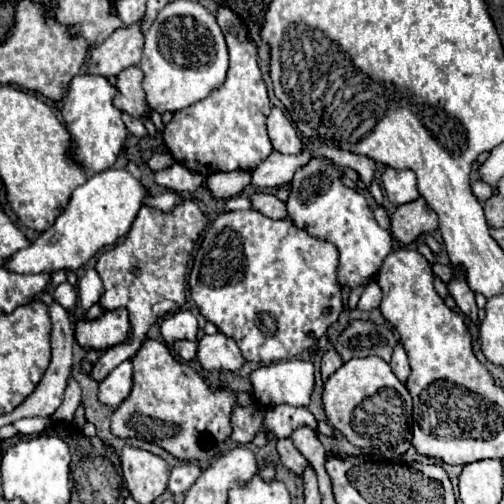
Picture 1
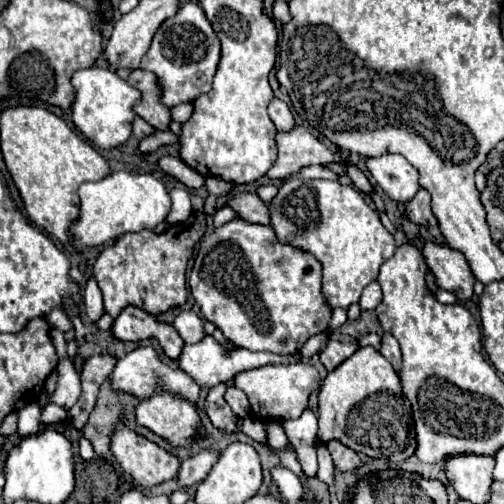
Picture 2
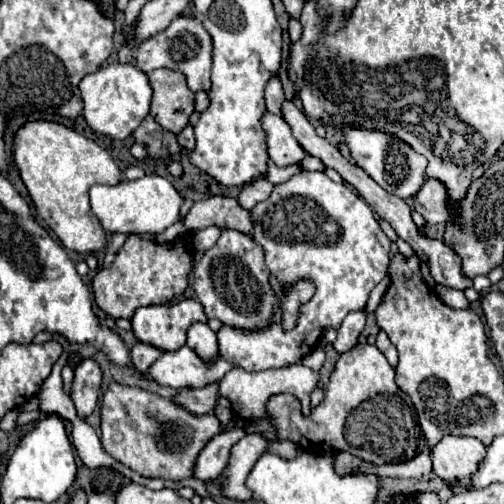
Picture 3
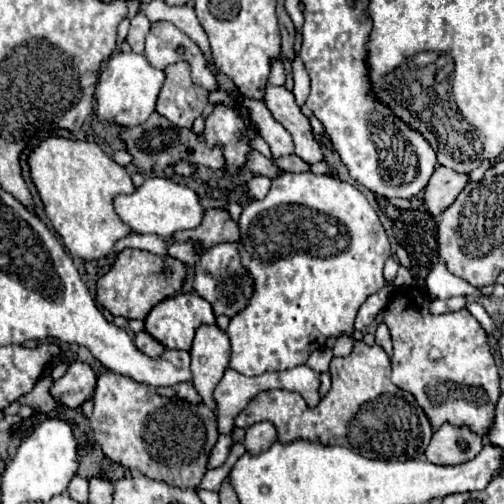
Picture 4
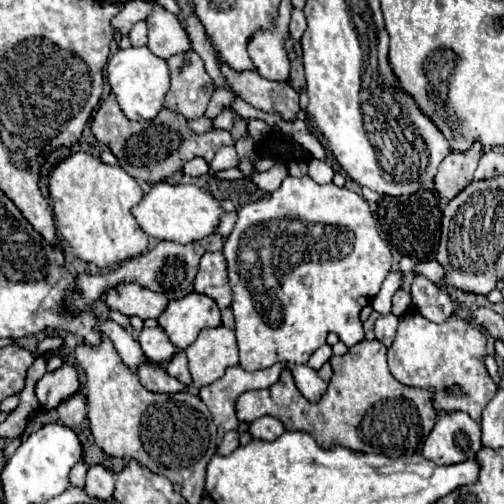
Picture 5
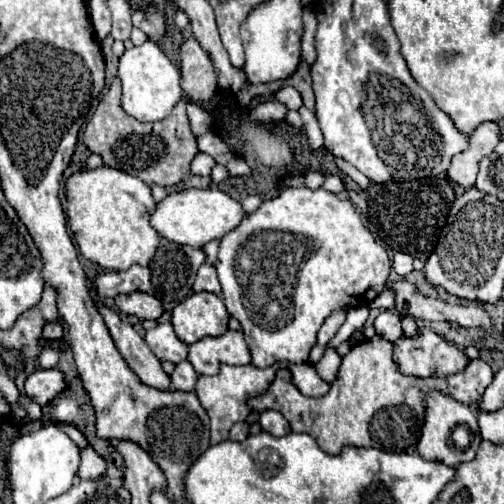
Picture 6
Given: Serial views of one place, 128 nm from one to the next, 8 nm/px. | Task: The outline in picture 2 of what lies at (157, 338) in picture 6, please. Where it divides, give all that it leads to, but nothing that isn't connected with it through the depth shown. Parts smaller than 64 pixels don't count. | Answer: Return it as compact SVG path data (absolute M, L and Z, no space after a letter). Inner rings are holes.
M140 346L140 348L132 350L130 354L126 354L122 360L118 360L116 368L112 372L112 386L118 392L130 392L138 398L148 398L148 396L152 396L152 392L162 392L162 390L172 392L176 396L184 396L190 402L198 400L198 396L200 396L200 386L190 376L186 376L182 370L172 370L170 366L166 366L158 358L158 354L152 346Z

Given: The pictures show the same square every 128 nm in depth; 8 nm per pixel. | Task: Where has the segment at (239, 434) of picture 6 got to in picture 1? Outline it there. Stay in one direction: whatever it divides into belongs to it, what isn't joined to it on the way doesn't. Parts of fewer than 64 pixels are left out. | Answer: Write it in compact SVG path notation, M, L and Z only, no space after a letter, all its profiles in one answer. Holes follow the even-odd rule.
M184 462L184 464L176 466L176 468L172 468L168 490L172 494L182 494L182 492L186 492L198 480L200 474L202 474L200 466L192 464L192 462Z

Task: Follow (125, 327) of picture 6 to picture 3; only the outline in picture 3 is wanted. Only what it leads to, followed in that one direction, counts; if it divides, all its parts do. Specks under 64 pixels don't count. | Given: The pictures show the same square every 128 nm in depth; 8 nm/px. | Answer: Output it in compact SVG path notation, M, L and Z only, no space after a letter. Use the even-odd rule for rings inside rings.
M208 384L204 388L186 388L174 396L174 402L188 408L192 414L214 414L214 404L218 400L218 384Z

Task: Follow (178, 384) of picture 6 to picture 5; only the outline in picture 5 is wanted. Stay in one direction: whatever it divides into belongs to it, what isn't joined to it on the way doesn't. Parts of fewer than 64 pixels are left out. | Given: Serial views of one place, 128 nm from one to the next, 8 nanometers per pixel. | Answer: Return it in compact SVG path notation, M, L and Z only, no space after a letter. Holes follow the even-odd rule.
M176 352L176 356L168 364L162 364L162 366L166 366L168 374L174 376L176 380L180 380L184 386L192 384L192 376L188 372L188 362L186 362L186 354L184 352Z

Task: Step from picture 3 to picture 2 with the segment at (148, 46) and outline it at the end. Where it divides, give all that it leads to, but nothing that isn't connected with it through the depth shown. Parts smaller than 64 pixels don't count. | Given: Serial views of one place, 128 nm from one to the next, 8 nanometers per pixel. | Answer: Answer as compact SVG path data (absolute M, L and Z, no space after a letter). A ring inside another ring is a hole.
M186 2L180 6L178 14L166 20L154 34L152 46L144 54L140 68L150 70L158 76L160 86L164 88L162 100L168 106L178 106L212 88L212 78L220 62L220 40L214 34L210 22L206 20L198 2Z

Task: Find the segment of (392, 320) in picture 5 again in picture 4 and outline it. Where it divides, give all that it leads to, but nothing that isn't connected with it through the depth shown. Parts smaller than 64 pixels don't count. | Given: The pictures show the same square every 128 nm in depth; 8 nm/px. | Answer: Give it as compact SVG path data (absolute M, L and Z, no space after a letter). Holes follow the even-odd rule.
M384 322L378 324L378 330L376 330L376 344L380 344L384 348L386 354L392 354L392 342L390 342L390 332L388 332L388 326Z

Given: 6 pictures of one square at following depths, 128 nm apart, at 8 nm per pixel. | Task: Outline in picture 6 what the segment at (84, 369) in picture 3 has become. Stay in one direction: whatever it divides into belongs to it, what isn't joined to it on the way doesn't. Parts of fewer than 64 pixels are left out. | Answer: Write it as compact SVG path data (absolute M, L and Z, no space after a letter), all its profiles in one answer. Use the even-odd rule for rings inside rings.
M36 368L24 382L24 392L32 402L46 406L58 392L64 390L64 374L56 368L40 370Z

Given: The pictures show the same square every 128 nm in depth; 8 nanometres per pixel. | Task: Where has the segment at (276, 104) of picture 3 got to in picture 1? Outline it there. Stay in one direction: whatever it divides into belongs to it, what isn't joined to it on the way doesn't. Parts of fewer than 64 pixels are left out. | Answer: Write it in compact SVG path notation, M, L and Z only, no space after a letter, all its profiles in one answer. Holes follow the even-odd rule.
M276 106L272 108L272 112L268 116L268 134L270 134L270 142L272 142L274 150L278 150L282 154L298 154L302 150L302 140L300 140L296 128L284 116L284 112Z

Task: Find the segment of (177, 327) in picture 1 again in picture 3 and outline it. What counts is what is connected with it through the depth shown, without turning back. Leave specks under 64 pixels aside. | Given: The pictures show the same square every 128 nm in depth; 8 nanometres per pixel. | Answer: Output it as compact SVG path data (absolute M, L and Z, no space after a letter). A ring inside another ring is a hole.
M196 322L190 326L188 330L188 342L186 342L206 364L212 364L218 360L220 352L218 352L218 340L216 340L216 332L210 330L208 324L204 322Z

